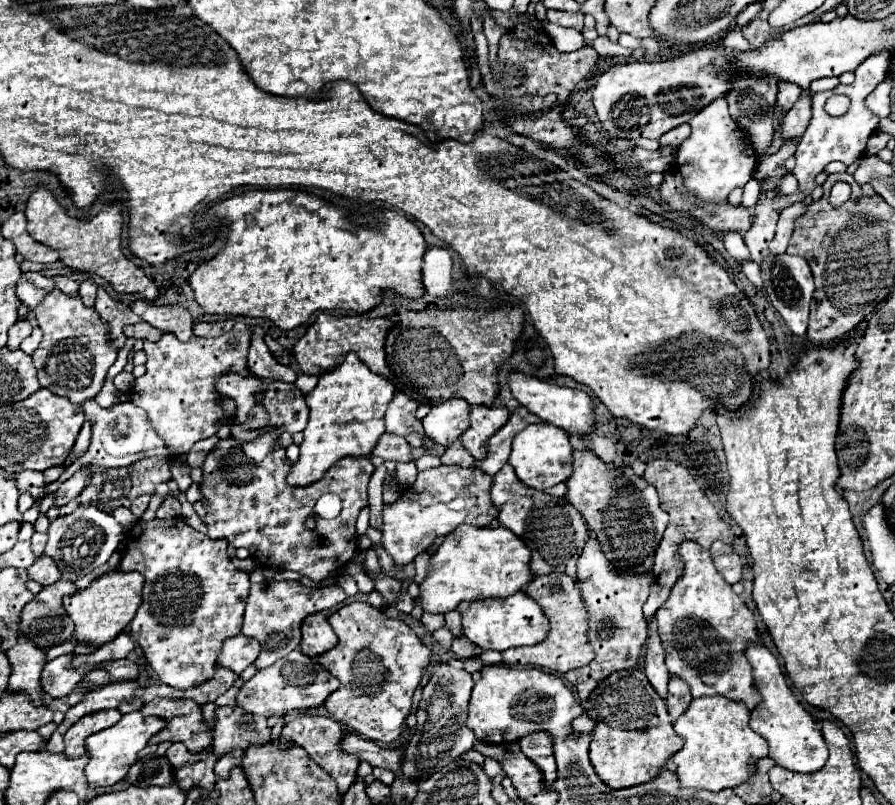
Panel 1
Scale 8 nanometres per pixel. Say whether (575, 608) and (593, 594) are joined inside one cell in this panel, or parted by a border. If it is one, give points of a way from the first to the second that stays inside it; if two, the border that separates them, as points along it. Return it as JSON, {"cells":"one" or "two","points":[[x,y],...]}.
{"cells":"two","points":[[563,676],[572,670],[587,666],[595,658],[595,652],[588,636],[589,612],[577,583]]}

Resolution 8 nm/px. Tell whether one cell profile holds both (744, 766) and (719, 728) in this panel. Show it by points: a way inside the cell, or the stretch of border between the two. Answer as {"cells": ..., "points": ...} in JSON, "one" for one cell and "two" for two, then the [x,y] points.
{"cells":"one","points":[[740,751]]}

